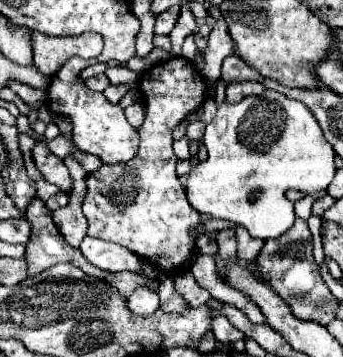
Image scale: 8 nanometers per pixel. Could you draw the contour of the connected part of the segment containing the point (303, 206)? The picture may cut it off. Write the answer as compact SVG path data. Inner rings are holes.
M323 190L312 195L307 195L307 197L303 197L303 199L299 199L299 201L295 203L295 213L297 213L297 217L301 217L301 219L311 217L311 205L313 205L313 201L323 197L326 194L327 191Z

